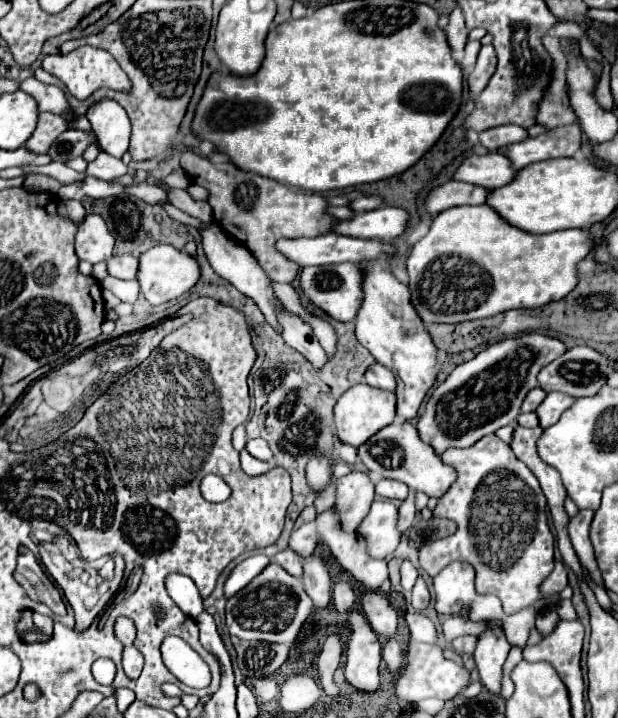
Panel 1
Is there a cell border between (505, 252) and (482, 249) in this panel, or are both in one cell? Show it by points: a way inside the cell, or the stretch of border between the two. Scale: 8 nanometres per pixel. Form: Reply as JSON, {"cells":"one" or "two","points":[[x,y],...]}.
{"cells":"one","points":[[494,248]]}

